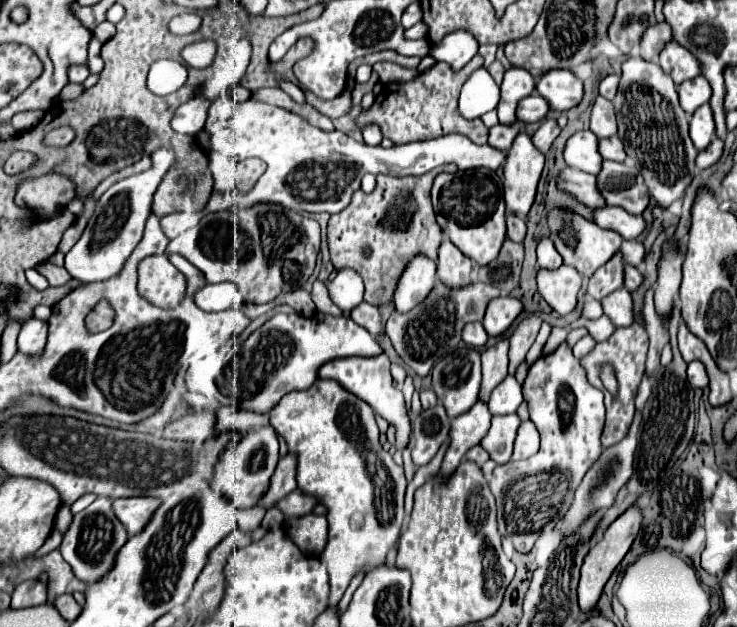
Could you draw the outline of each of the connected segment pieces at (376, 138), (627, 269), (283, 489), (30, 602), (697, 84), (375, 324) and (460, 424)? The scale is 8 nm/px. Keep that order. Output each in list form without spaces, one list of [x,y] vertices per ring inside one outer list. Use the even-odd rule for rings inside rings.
[[[374,125],[364,127],[362,137],[364,137],[364,143],[366,143],[366,145],[380,145],[380,141],[382,141],[382,133],[380,133],[378,127],[374,127]]]
[[[624,265],[624,287],[628,291],[634,291],[640,283],[642,283],[640,271],[636,267],[632,267],[632,265]]]
[[[286,453],[276,467],[276,473],[272,475],[272,483],[270,483],[270,491],[264,495],[262,499],[262,507],[270,509],[276,505],[276,501],[280,501],[282,497],[286,497],[290,491],[294,491],[298,487],[296,483],[296,455],[294,453]]]
[[[34,579],[34,583],[30,581],[22,581],[20,585],[16,585],[14,593],[12,593],[12,609],[22,609],[22,607],[34,607],[34,605],[42,605],[48,601],[48,583]]]
[[[702,77],[690,79],[690,81],[678,85],[678,97],[680,97],[682,109],[688,115],[692,115],[702,103],[708,103],[708,99],[710,99],[710,85]]]
[[[362,301],[360,305],[356,305],[356,307],[352,309],[350,317],[352,317],[358,325],[366,327],[372,335],[380,335],[380,333],[384,333],[384,323],[380,321],[378,309],[376,309],[374,305],[366,303],[366,301]]]
[[[478,399],[470,411],[452,419],[450,447],[446,451],[446,457],[440,469],[442,477],[448,477],[464,459],[466,451],[482,441],[482,437],[490,429],[490,419],[492,415],[488,411],[488,403],[482,399]]]

